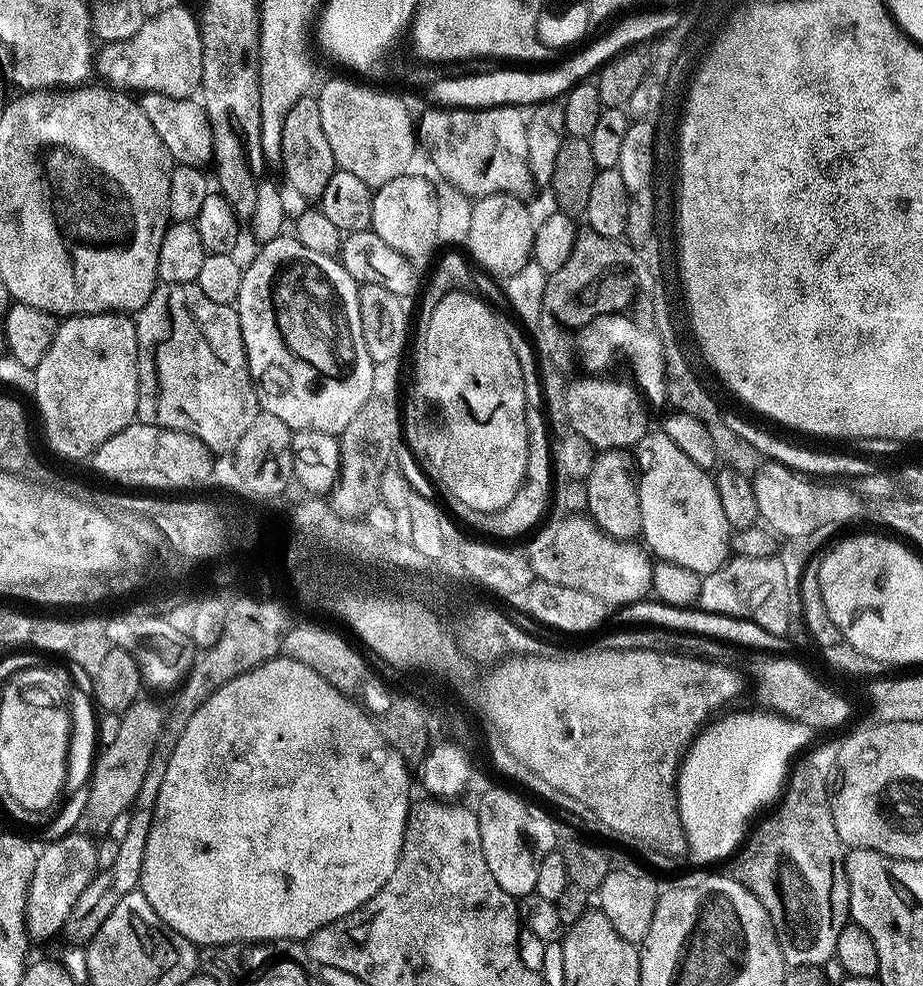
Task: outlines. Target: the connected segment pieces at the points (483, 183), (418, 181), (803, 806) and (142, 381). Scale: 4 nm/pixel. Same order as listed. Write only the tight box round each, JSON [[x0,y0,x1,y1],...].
[[421,107,534,198],[371,174,438,262],[730,752,850,968],[135,282,261,454]]

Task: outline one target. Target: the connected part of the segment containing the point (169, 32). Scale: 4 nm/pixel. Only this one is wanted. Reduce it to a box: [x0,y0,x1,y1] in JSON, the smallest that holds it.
[94,8,202,100]

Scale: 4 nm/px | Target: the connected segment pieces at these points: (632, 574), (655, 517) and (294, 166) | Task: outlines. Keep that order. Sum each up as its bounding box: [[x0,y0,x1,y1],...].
[[526,514,654,606],[638,430,734,574],[281,95,338,201]]

